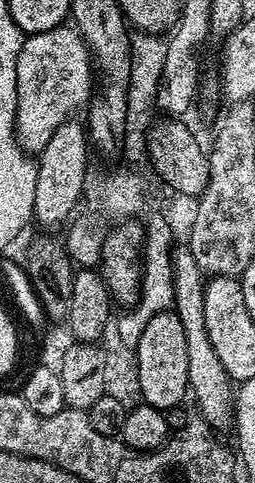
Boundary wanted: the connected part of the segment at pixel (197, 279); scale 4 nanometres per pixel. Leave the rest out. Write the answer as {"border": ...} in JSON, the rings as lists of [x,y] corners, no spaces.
{"border":[[[177,246],[170,258],[173,271],[173,306],[179,322],[183,322],[183,334],[187,334],[187,374],[189,375],[189,392],[191,400],[197,403],[200,419],[210,428],[232,429],[235,424],[235,384],[230,380],[227,370],[223,370],[223,362],[219,362],[219,354],[215,354],[215,346],[211,346],[211,338],[207,338],[207,322],[203,318],[203,298],[205,285],[200,266],[195,262],[195,254],[187,246]]]}

